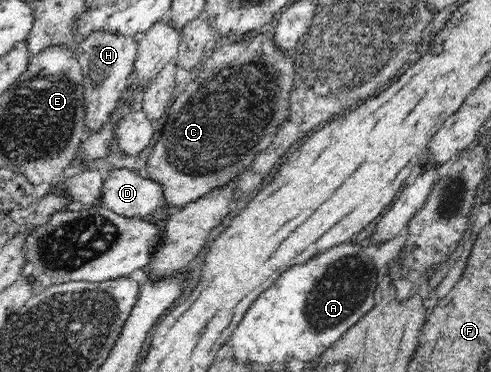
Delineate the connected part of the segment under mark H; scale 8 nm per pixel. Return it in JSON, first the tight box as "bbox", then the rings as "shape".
{"bbox":[75,30,138,130],"shape":[[[96,30],[75,45],[78,61],[84,78],[84,97],[86,99],[86,127],[95,130],[108,121],[114,109],[119,107],[123,91],[129,86],[130,75],[134,72],[138,55],[136,35],[114,34]]]}

